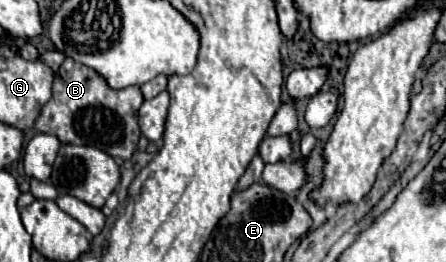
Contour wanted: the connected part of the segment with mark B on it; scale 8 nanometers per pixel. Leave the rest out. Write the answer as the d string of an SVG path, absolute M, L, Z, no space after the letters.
M66 58L56 72L52 98L36 120L36 130L54 134L60 138L60 142L66 144L94 146L114 158L120 156L122 160L128 160L134 154L140 138L138 110L142 102L144 98L138 86L128 86L114 92L94 70Z

